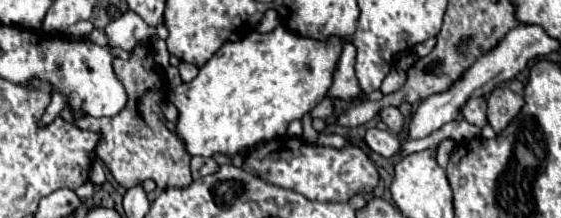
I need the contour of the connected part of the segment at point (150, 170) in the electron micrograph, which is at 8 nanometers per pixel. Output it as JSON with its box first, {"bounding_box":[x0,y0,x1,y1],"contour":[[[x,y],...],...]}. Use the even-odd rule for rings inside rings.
{"bounding_box":[75,46,193,190],"contour":[[[135,46],[135,50],[131,50],[129,60],[115,58],[115,74],[119,74],[119,80],[127,90],[127,110],[123,110],[123,114],[117,114],[115,118],[79,118],[75,124],[81,130],[95,130],[103,134],[103,140],[95,152],[109,168],[117,184],[125,190],[135,188],[145,180],[153,180],[161,190],[187,188],[193,182],[189,172],[191,158],[183,154],[179,138],[175,138],[175,134],[169,132],[163,124],[159,104],[163,102],[167,86],[161,68],[153,62],[151,50],[147,46]]]}

